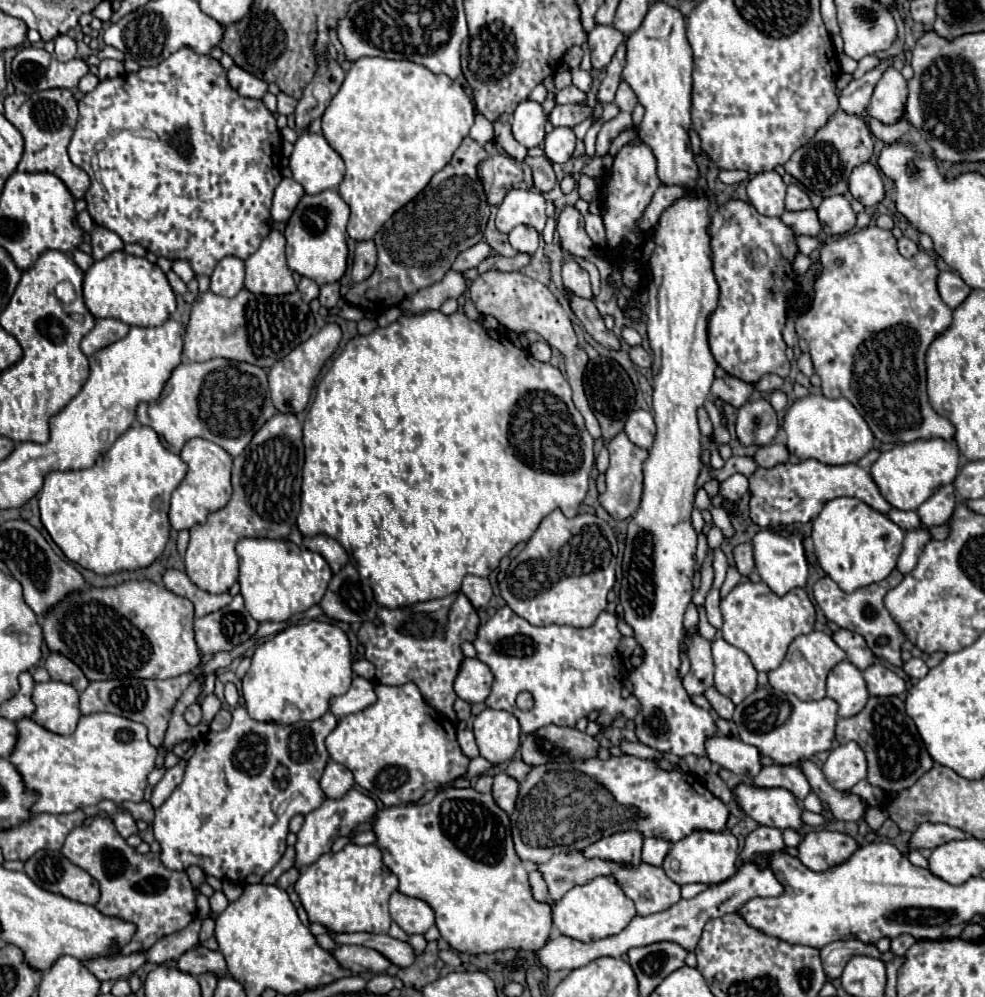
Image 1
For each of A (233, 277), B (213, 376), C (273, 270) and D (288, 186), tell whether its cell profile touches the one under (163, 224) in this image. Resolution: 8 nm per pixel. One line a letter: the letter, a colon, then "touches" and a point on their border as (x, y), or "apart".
A: touches (224, 257)
B: apart
C: touches (259, 245)
D: touches (272, 198)

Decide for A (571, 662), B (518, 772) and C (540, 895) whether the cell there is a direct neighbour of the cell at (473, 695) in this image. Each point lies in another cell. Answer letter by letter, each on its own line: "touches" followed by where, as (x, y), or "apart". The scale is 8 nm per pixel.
A: touches (492, 675)
B: apart
C: apart

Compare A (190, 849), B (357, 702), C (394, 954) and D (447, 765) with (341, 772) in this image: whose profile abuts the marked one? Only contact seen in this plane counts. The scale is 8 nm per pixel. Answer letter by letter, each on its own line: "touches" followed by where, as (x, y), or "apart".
A: touches (320, 778)
B: apart
C: apart
D: touches (344, 767)

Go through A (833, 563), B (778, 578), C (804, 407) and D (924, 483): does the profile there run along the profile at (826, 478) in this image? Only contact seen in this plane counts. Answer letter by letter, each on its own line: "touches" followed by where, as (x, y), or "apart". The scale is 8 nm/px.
A: touches (850, 497)
B: touches (772, 528)
C: touches (827, 463)
D: touches (879, 489)

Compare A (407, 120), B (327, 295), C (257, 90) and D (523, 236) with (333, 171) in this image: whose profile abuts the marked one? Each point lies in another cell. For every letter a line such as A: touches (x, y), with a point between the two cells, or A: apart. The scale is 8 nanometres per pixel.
A: touches (338, 155)
B: apart
C: apart
D: apart

